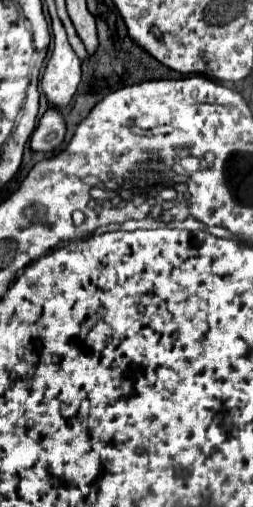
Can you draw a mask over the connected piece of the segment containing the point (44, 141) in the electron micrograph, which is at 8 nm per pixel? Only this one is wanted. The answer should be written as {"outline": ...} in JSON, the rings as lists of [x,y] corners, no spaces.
{"outline":[[[48,109],[30,137],[30,149],[36,153],[50,153],[64,141],[66,125],[56,109]]]}

